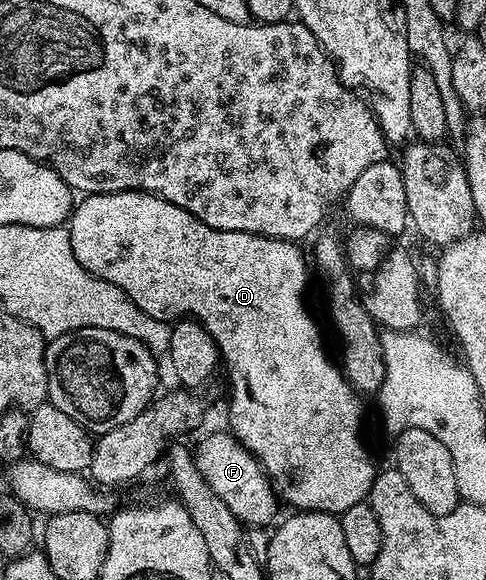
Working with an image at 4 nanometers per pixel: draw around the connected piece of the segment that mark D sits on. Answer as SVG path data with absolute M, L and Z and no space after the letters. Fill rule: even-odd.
M135 189L126 191L125 193L89 193L81 196L79 200L75 202L72 210L70 220L66 225L68 234L70 235L70 247L74 247L74 259L78 259L78 263L82 263L82 267L87 273L93 273L98 279L106 279L106 283L114 283L118 287L122 287L122 291L126 291L126 295L139 307L142 311L146 311L146 315L154 315L154 319L162 319L169 323L175 323L181 319L198 319L200 324L206 327L206 331L214 339L214 343L220 349L220 359L223 368L228 368L228 381L232 384L232 398L228 401L228 425L232 436L238 438L243 445L253 453L253 455L259 459L260 465L264 468L268 478L272 480L272 487L276 490L276 496L281 502L284 501L288 505L293 505L291 508L296 511L307 511L309 513L331 513L333 515L339 515L344 513L350 507L367 502L368 492L370 487L374 483L376 474L378 472L378 465L372 462L372 457L368 454L368 449L364 446L364 441L360 438L360 420L364 417L364 405L362 402L361 394L357 393L353 389L352 384L344 378L341 366L336 365L328 358L328 353L324 350L324 341L320 338L320 329L316 326L314 318L308 314L308 309L304 306L304 288L308 285L308 265L304 262L304 257L300 254L301 246L295 241L283 241L282 239L274 239L273 237L263 237L262 235L254 235L253 233L243 233L242 231L222 231L221 229L215 229L210 227L206 223L202 223L194 215L190 215L190 211L186 211L182 207L178 207L174 203L170 203L166 199L156 197L153 193L141 193Z

